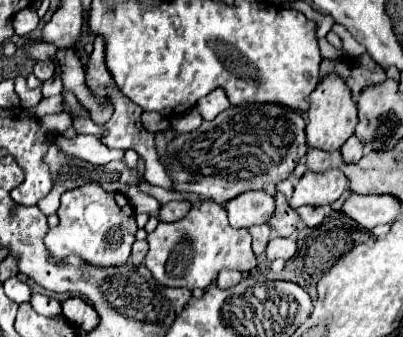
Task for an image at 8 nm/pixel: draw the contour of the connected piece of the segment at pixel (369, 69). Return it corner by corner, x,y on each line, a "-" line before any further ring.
364,53
358,61
358,67
354,67
354,61
352,61
352,75
346,79
346,85
350,87
352,95
354,95
354,101
358,99
360,91
368,85
378,85
386,79
386,73
380,65
376,65
372,61
372,57
368,53

